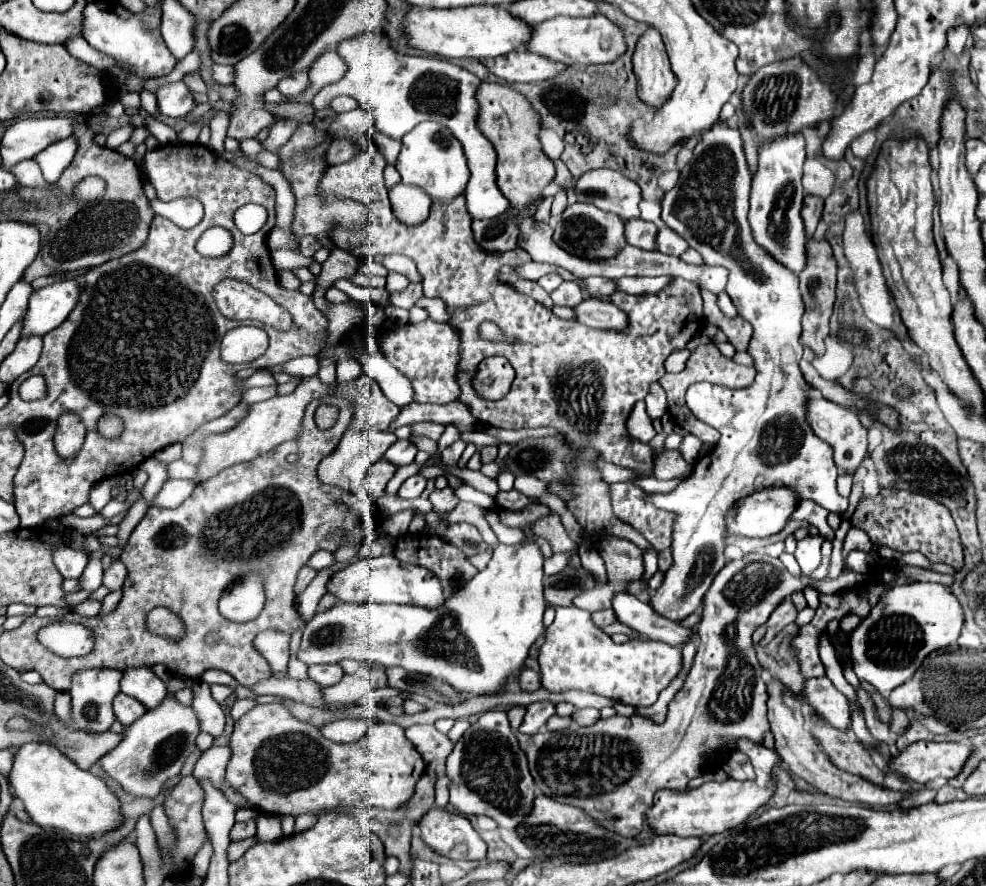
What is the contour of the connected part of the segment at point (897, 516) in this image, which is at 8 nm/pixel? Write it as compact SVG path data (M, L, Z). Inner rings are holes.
M883 488L875 498L863 498L859 502L851 524L865 530L873 544L889 546L897 552L921 552L931 562L943 562L955 570L963 568L963 546L949 510L919 492Z

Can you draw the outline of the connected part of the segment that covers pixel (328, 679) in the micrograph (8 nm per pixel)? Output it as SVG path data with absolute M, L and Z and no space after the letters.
M329 664L329 666L309 666L309 678L317 682L319 686L331 686L337 684L343 678L343 670L339 664Z

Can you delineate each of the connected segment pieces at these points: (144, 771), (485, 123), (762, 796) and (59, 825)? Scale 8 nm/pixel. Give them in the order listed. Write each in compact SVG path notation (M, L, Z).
M167 694L163 706L149 710L125 728L123 740L111 752L101 756L97 764L123 788L123 792L135 798L155 798L169 778L179 776L185 758L195 748L195 740L189 734L199 734L199 720L193 708L179 704L173 694Z
M481 82L475 92L475 100L479 104L477 126L497 152L499 190L511 202L511 206L519 210L529 208L531 204L541 200L545 186L549 186L555 180L555 166L541 152L541 142L539 142L541 116L521 92L505 84Z
M727 778L723 782L705 782L695 790L663 790L655 796L655 806L647 812L647 826L655 834L679 834L679 836L713 836L725 830L735 828L745 822L751 814L763 808L775 794L775 780L769 780L765 786L757 786L757 782L733 780Z
M29 742L19 746L11 768L11 790L23 804L31 820L43 828L65 830L77 836L93 838L117 830L123 824L121 802L107 782L89 770L67 762L55 746Z

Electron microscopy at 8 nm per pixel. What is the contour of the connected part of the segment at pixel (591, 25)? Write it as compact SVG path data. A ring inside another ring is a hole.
M607 16L591 18L553 18L551 22L541 22L535 26L535 38L527 44L527 50L555 58L557 62L567 62L567 66L589 66L589 64L609 64L625 54L627 42L623 28L617 26Z

